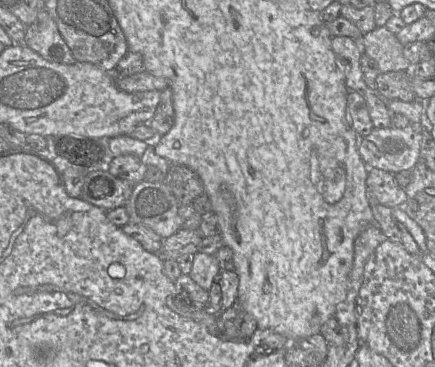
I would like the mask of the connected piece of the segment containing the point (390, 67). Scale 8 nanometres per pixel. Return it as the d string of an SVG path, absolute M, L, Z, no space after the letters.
M385 26L376 27L360 40L363 52L372 58L380 72L407 71L413 65L404 57L403 47L396 35Z

